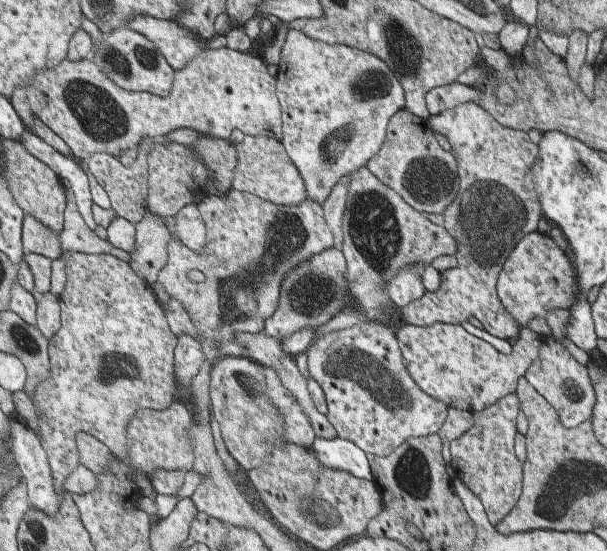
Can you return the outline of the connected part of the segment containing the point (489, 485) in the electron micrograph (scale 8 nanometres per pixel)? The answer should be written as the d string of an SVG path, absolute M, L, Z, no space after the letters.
M516 393L506 395L483 411L473 411L474 426L450 445L450 463L458 470L456 477L480 496L488 519L494 525L503 521L516 507L523 487L523 465L514 448L519 411L521 407Z

